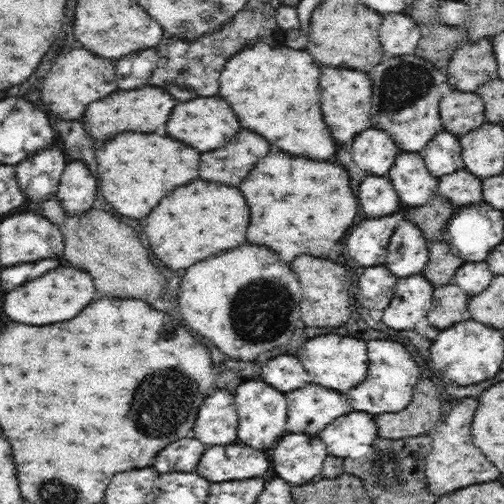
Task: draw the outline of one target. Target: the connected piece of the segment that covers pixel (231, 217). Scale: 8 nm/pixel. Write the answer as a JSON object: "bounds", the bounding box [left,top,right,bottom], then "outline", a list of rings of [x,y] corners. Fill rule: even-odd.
{"bounds":[144,180,250,270],"outline":[[[194,180],[188,186],[166,194],[162,202],[150,212],[144,232],[148,234],[154,254],[172,270],[190,268],[192,264],[232,250],[246,242],[246,228],[250,222],[248,206],[238,188],[214,186],[204,180]]]}

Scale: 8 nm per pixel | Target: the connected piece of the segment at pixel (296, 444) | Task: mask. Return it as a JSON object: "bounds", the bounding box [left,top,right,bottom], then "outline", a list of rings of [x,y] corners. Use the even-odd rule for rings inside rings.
{"bounds":[274,432,328,484],"outline":[[[286,432],[274,448],[274,470],[292,484],[306,484],[321,474],[328,450],[318,436]]]}

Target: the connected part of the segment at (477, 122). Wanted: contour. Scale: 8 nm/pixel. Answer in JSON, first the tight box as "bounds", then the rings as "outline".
{"bounds":[439,90,486,135],"outline":[[[453,90],[441,98],[439,106],[443,128],[465,135],[486,122],[485,105],[477,92]]]}

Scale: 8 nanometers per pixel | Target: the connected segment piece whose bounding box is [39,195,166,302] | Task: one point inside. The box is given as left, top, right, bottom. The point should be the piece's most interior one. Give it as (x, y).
(97, 242)

